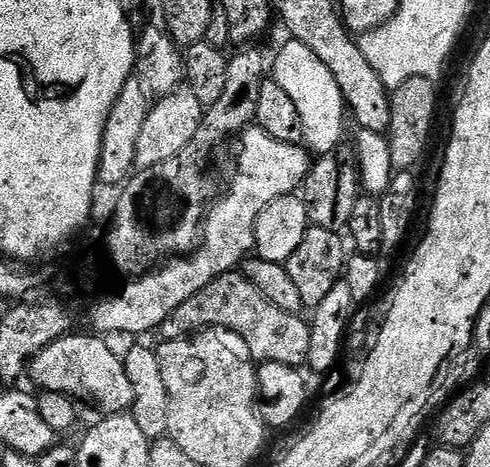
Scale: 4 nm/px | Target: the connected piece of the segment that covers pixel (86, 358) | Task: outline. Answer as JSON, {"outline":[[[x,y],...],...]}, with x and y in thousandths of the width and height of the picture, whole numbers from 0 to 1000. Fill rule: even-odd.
{"outline":[[[153,717],[127,719],[122,728],[92,741],[92,749],[84,749],[71,760],[67,797],[71,788],[73,833],[133,844],[161,861],[188,857],[190,863],[218,874],[210,878],[220,884],[273,876],[271,818],[263,818],[263,801],[255,801],[255,784],[245,756],[235,756],[210,730],[216,726],[204,724],[200,717]]]}

